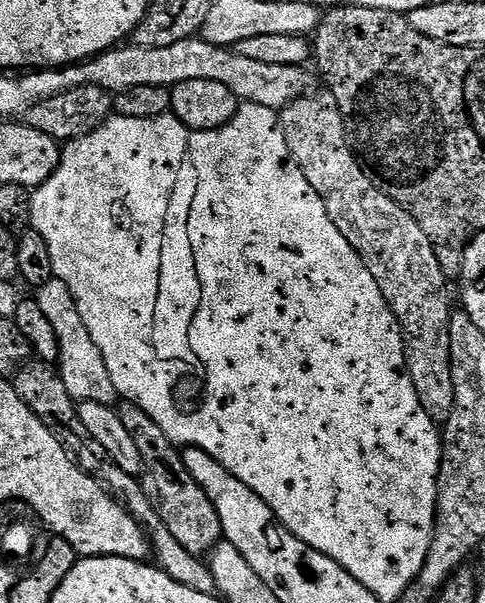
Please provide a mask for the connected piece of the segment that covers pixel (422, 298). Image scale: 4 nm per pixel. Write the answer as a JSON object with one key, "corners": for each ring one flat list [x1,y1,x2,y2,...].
{"corners":[[327,89,313,90,307,95,298,97,290,105,279,112,280,128,286,137,286,145,290,149,292,159,302,169,302,177,310,181,310,189,322,197,322,205,326,205,326,213,330,213,330,221,338,225,338,233,350,241,350,245,362,257,366,269,378,281,378,289,382,289,382,297,386,297,386,305,394,313,404,338,404,356,410,373,410,381,414,381,414,389,418,393,418,401,422,401,422,409,438,425,450,421,450,413,454,409,454,377,450,361,450,317,454,310,452,299,448,296,449,276,445,275,442,265,438,265,438,257,434,253,434,245,430,245,430,237,422,233,418,221,402,209,389,195,382,193,370,181,359,159,348,143,346,125,342,121,342,113,338,109,338,101]]}

